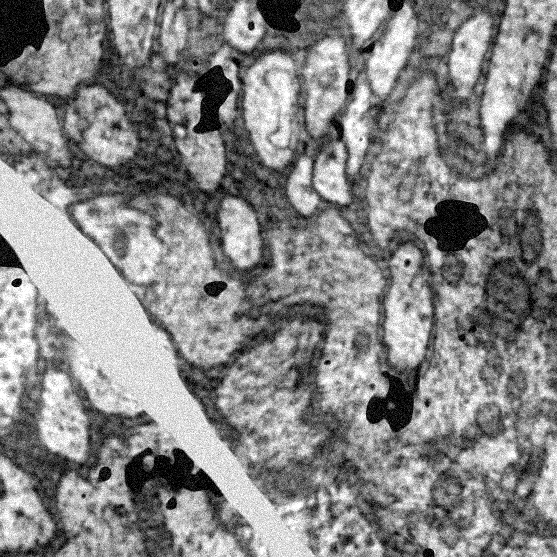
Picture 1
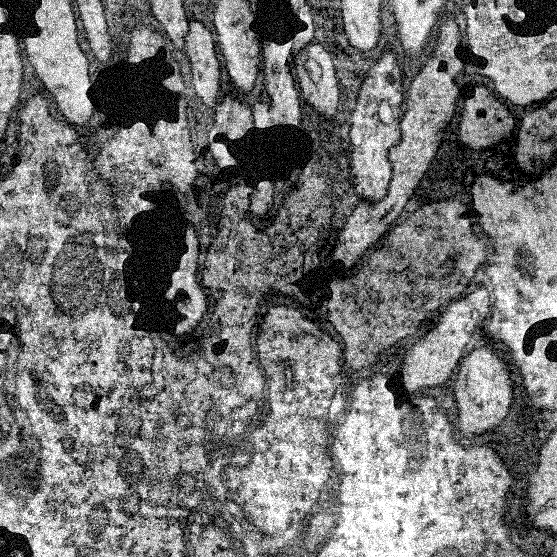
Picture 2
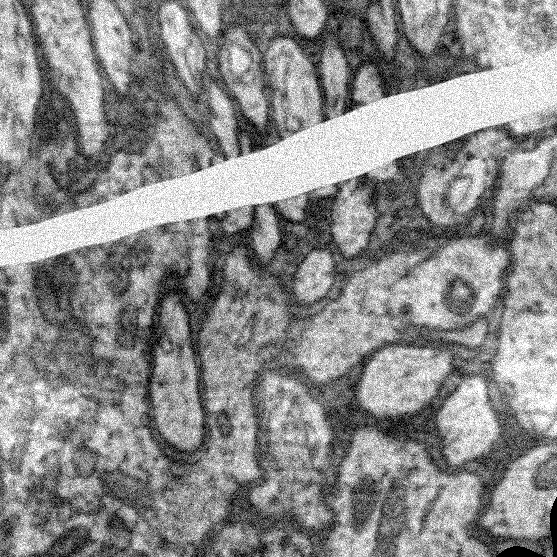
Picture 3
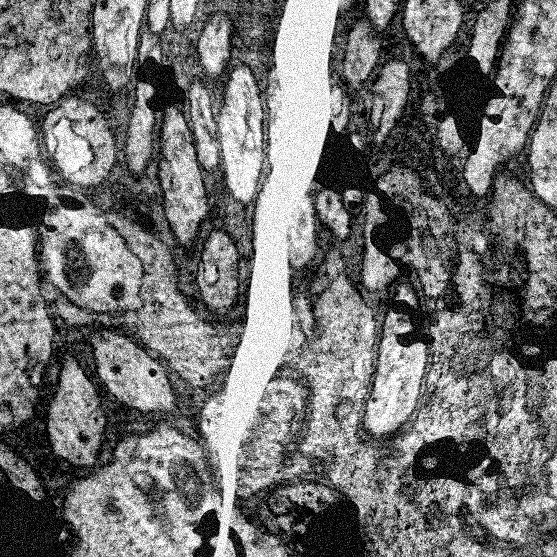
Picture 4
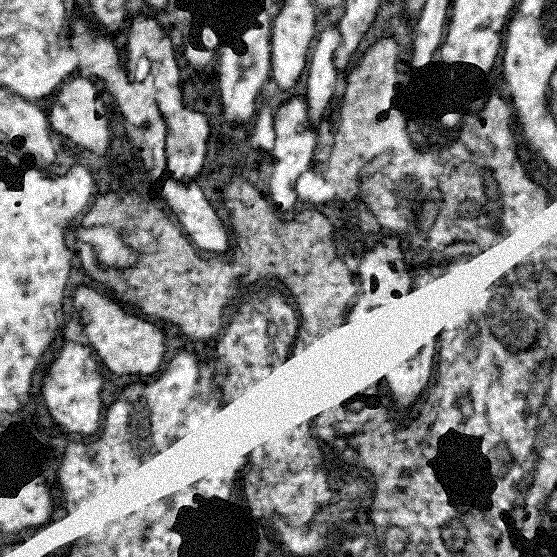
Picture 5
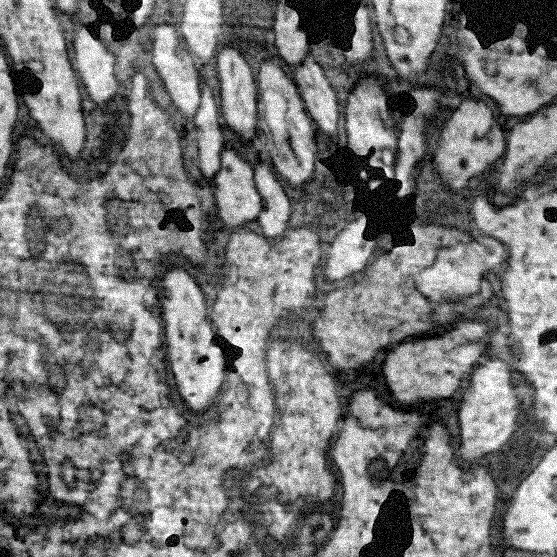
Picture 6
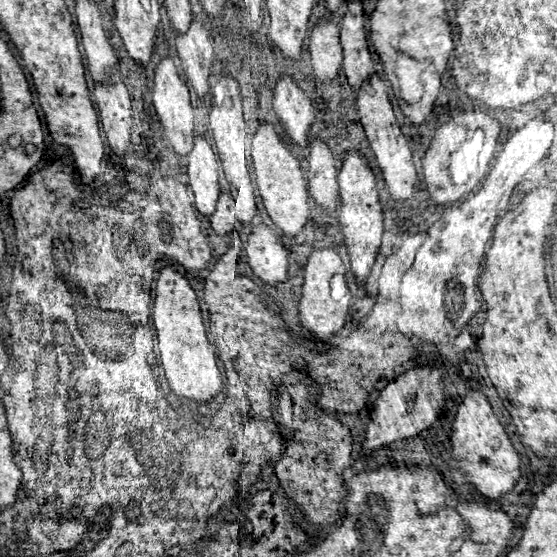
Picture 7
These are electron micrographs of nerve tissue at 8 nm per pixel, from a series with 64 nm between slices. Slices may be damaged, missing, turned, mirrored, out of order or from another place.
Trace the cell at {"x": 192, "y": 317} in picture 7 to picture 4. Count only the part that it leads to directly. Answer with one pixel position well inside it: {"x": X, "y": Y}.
{"x": 394, "y": 398}

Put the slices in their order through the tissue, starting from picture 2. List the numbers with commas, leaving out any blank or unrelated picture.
2, 5, 6, 1, 3, 4, 7

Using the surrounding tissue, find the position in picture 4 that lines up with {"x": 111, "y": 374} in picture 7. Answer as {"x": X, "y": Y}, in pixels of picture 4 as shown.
{"x": 466, "y": 396}

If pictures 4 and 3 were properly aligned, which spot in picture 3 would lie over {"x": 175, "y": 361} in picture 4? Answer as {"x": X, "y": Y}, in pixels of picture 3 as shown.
{"x": 342, "y": 365}

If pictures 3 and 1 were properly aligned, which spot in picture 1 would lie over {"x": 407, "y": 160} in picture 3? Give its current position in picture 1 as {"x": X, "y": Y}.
{"x": 171, "y": 107}

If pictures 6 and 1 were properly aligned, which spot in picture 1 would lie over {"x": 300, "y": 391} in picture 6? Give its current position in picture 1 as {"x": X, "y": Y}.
{"x": 271, "y": 365}

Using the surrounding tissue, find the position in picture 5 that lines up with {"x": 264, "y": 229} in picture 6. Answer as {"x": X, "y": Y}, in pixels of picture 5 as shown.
{"x": 292, "y": 214}

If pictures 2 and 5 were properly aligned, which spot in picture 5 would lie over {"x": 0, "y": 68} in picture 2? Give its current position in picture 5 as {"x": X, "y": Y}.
{"x": 528, "y": 48}

